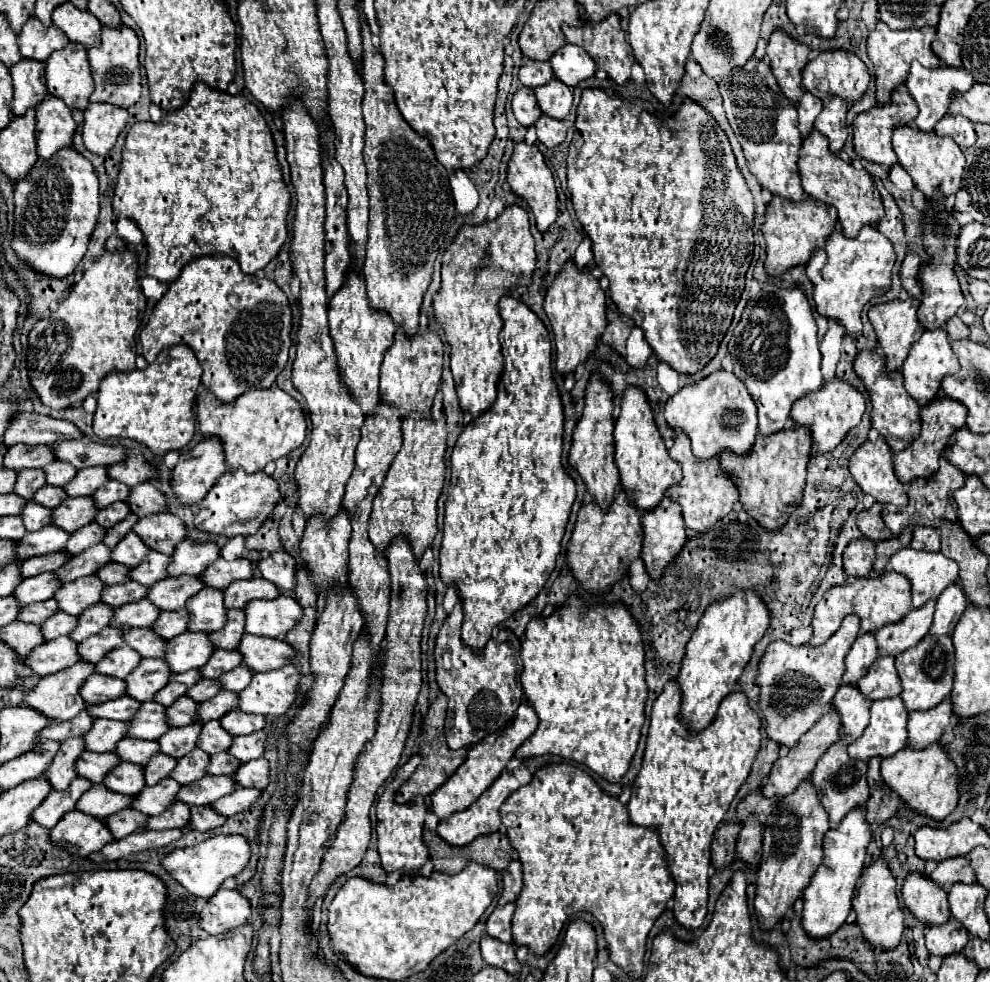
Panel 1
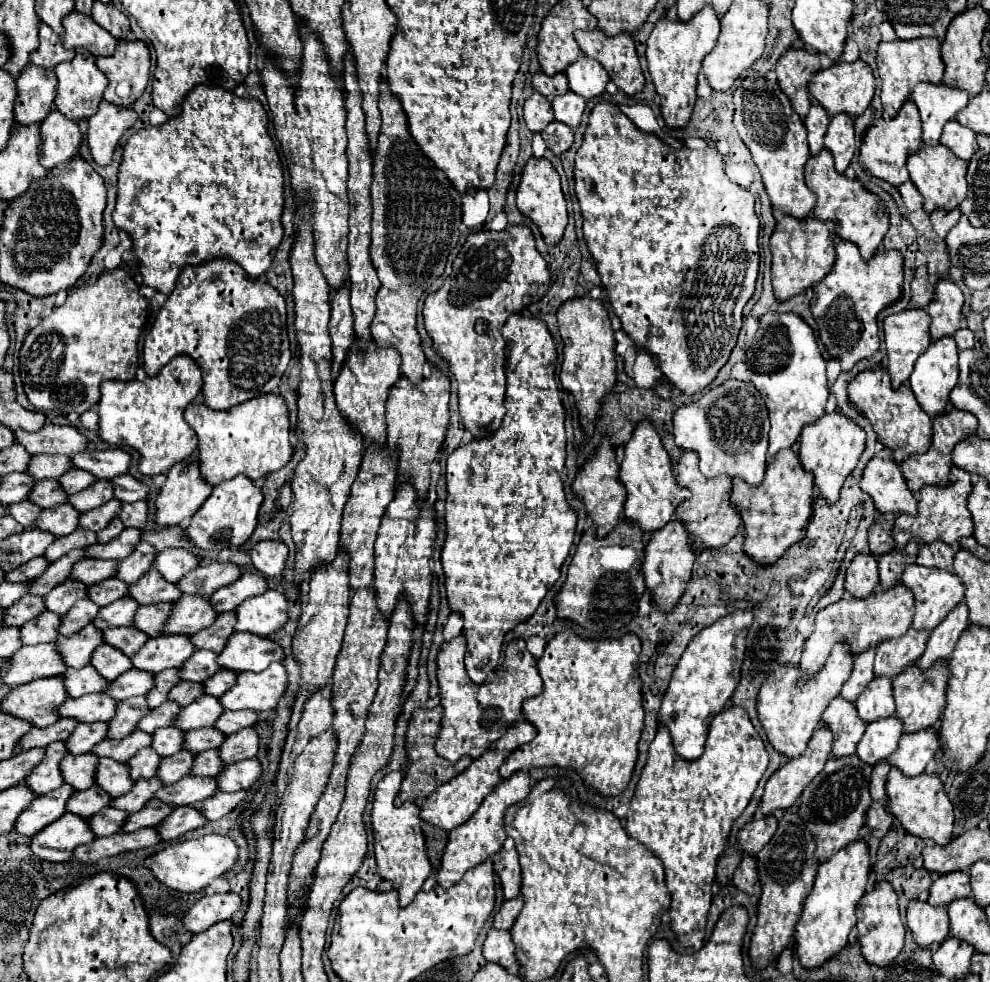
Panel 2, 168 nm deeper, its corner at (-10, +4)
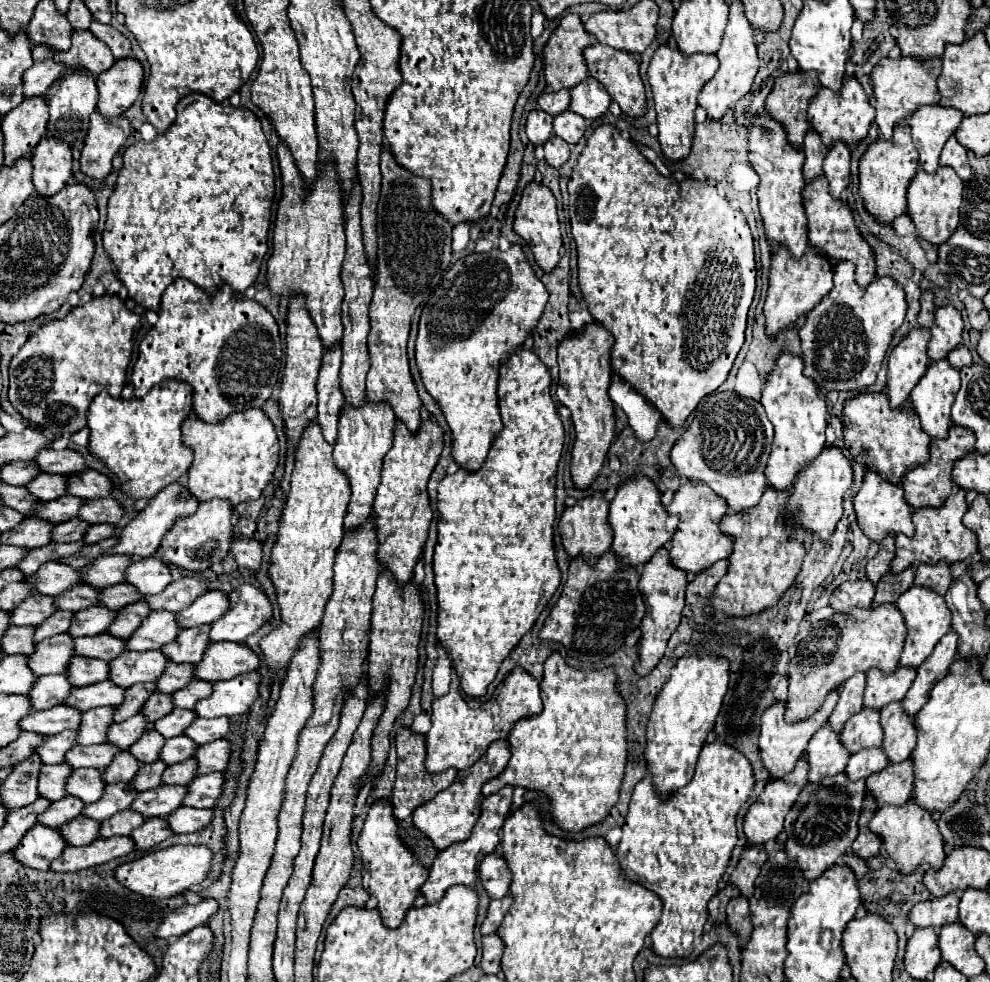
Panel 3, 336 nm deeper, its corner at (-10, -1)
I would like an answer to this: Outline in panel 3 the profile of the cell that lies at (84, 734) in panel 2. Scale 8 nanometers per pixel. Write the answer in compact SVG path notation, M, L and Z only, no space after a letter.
M65 730L55 736L47 736L45 744L37 748L37 754L45 764L61 764L65 762L65 754L77 744L77 730Z

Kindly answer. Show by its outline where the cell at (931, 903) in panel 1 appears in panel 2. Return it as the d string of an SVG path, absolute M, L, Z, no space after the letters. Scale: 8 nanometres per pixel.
M915 899L907 907L907 927L919 949L933 949L949 937L947 907L933 907Z

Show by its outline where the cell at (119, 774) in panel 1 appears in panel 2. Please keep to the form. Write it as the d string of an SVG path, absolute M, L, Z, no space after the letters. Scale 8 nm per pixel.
M101 757L95 767L95 785L113 797L119 797L131 789L133 781L129 777L125 763Z

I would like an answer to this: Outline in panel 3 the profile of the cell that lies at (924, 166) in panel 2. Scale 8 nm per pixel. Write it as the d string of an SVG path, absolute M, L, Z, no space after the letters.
M939 166L937 172L929 174L923 168L917 170L907 192L907 214L911 216L917 236L931 244L943 244L949 240L953 230L959 226L959 208L963 198L963 180L953 172L953 168Z

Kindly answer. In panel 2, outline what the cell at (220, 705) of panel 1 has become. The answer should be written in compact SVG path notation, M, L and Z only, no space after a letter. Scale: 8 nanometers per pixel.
M201 695L201 699L197 699L197 703L191 703L189 707L181 709L181 715L177 715L177 719L173 721L173 727L181 729L181 731L189 731L189 729L197 729L197 727L213 727L213 723L221 715L221 711L223 711L223 707L217 697Z

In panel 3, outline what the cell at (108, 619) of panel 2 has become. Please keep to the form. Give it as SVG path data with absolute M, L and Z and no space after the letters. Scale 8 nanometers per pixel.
M101 604L93 608L85 608L77 612L77 620L73 620L73 628L69 628L69 634L79 638L79 636L97 636L109 630L113 620L117 618L117 610L105 608Z

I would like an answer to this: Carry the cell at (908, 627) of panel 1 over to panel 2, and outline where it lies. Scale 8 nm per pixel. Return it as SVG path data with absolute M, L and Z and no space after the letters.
M909 629L901 639L891 639L885 641L877 647L877 657L875 657L875 677L897 677L901 671L905 671L911 663L915 663L927 645L929 631L915 631Z

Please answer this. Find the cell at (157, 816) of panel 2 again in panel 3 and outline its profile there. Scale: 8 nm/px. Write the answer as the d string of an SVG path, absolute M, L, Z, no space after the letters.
M135 810L129 812L121 812L117 816L113 816L113 820L103 822L101 828L101 836L129 836L135 828L139 828L147 818Z

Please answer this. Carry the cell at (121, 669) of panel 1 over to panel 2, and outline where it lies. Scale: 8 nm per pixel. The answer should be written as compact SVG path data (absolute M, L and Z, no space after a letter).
M103 643L101 647L97 647L97 651L93 651L91 665L107 681L117 679L121 673L125 673L125 671L129 671L133 667L133 663L131 663L131 659L127 655L123 655L121 651L117 651L115 647L111 647L107 643Z

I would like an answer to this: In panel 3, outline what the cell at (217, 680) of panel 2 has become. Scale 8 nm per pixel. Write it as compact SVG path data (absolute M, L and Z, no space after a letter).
M195 678L193 684L187 684L183 690L173 694L173 704L177 704L177 708L193 708L199 700L207 698L211 692L213 692L211 682Z

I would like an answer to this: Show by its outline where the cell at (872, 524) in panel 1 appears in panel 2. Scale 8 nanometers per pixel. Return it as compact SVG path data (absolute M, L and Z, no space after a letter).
M875 523L869 531L869 547L871 547L871 553L875 557L879 555L885 555L887 551L893 551L895 547L895 541L891 537L891 531L885 531L879 523Z

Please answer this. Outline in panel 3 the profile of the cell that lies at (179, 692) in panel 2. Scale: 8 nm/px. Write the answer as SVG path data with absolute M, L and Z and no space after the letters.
M155 692L153 696L151 696L151 700L147 700L145 702L145 708L141 710L147 718L149 718L149 722L157 722L159 718L163 718L163 716L167 716L169 712L173 712L173 696L171 694L163 694L163 692Z

